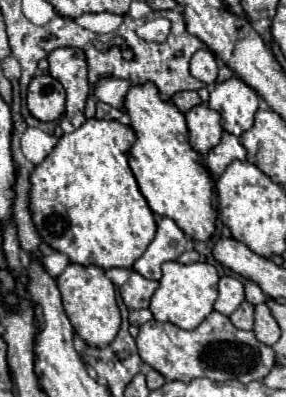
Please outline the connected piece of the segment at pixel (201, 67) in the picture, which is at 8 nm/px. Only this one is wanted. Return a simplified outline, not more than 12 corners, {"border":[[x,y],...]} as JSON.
{"border":[[200,48],[190,60],[190,74],[208,86],[218,76],[216,58]]}

